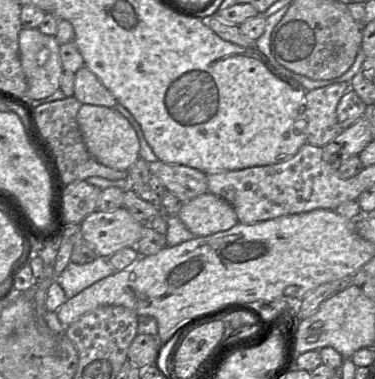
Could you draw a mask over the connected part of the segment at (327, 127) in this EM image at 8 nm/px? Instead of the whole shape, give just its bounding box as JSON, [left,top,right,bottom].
[303,82,350,147]

